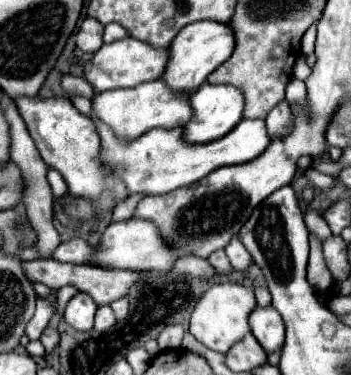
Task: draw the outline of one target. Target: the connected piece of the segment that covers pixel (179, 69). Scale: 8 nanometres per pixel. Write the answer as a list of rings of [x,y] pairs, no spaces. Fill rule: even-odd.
[[[212,20],[194,22],[182,28],[182,34],[178,34],[178,38],[174,38],[174,42],[170,44],[170,62],[162,78],[176,92],[194,92],[202,82],[206,82],[206,76],[212,70],[216,70],[222,62],[230,58],[234,46],[236,46],[236,38],[228,22],[212,22]]]

